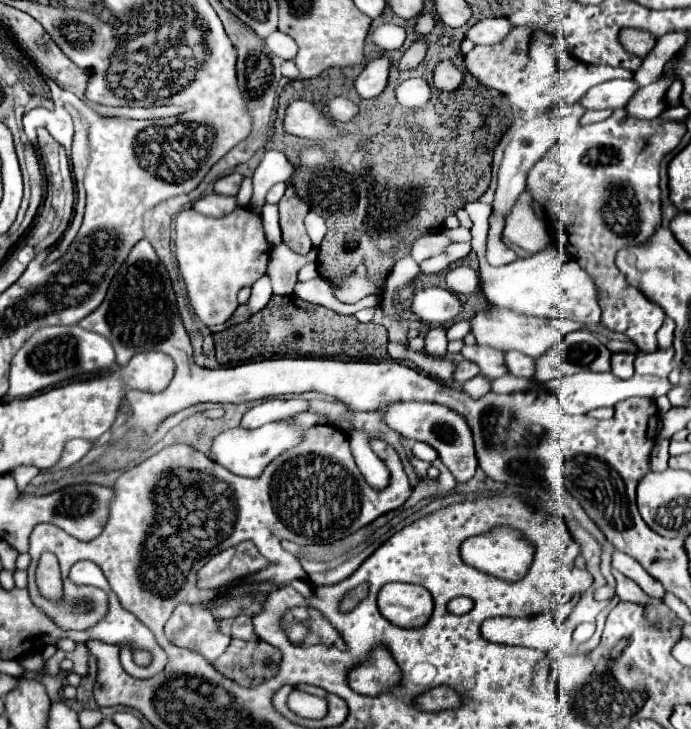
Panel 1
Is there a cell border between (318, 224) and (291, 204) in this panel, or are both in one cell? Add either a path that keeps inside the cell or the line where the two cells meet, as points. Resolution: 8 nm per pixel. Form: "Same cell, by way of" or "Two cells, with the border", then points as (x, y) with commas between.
Two cells, with the border (310, 211), (306, 214), (306, 217), (304, 218), (304, 224), (308, 236), (312, 241), (314, 251)

